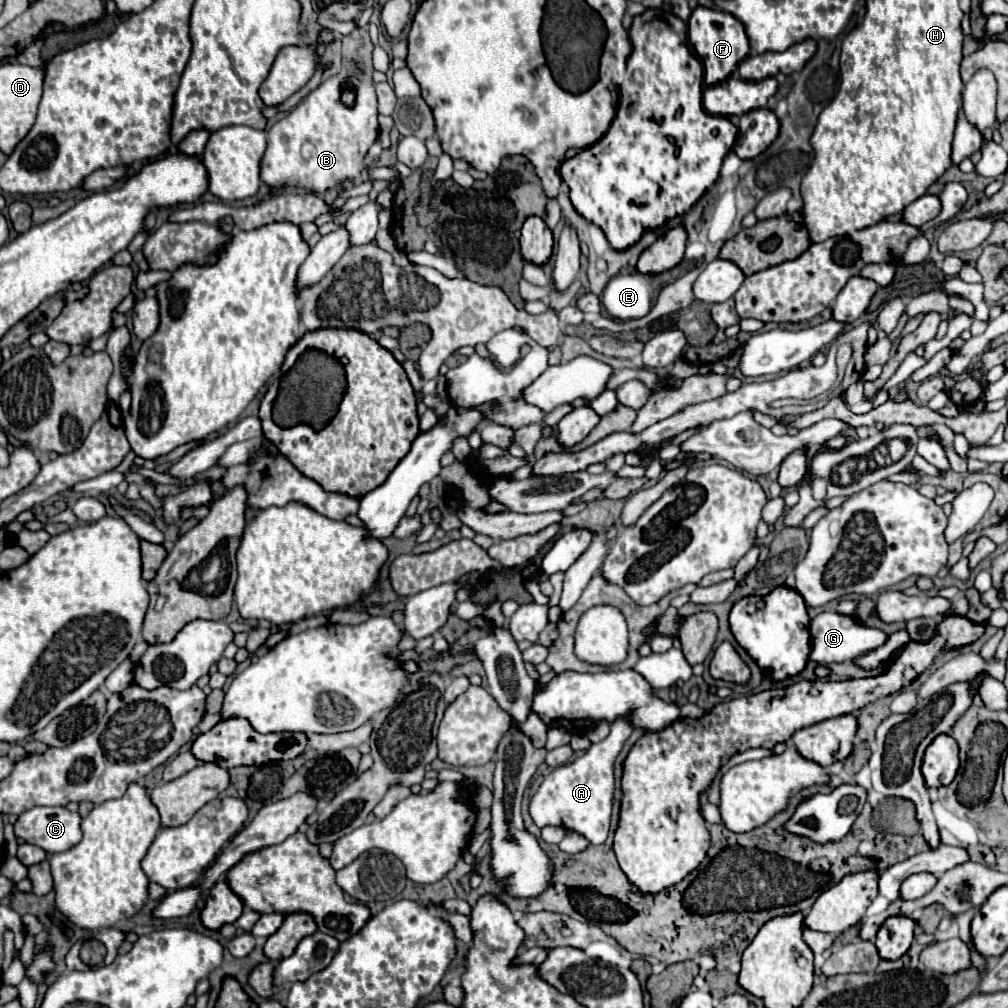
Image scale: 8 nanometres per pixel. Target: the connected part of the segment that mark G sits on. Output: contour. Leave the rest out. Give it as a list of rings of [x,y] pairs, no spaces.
[[[830,610],[830,612],[818,614],[810,622],[810,640],[812,640],[810,642],[812,648],[810,648],[808,658],[818,662],[818,664],[830,666],[830,664],[840,664],[840,662],[854,660],[854,658],[862,656],[864,652],[882,646],[888,640],[888,634],[884,634],[882,630],[864,626],[860,620],[856,620],[852,616],[842,616],[842,614],[834,612],[834,610]]]

